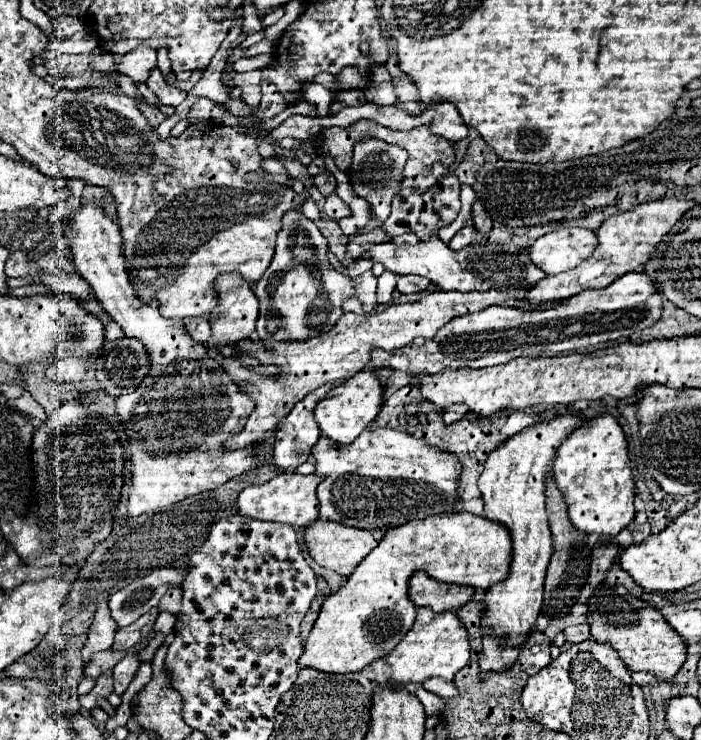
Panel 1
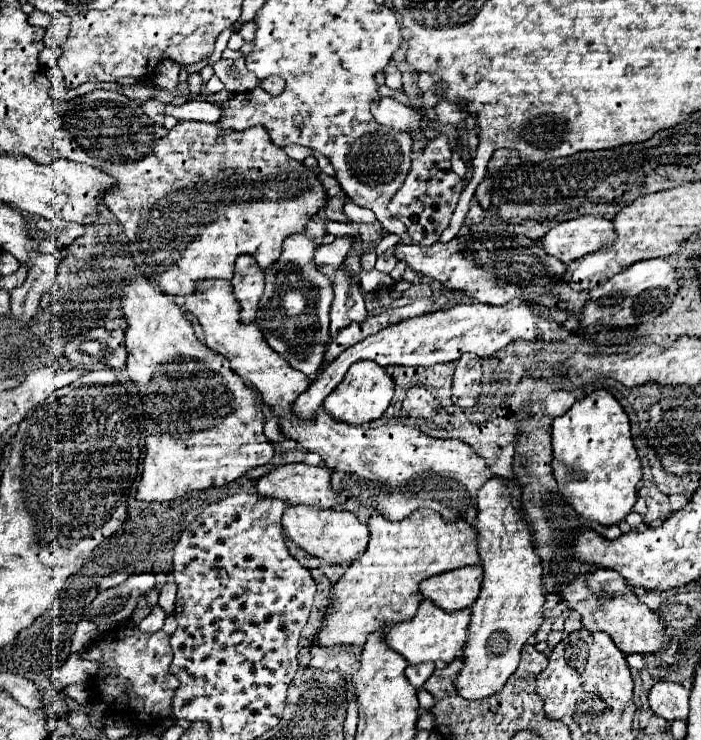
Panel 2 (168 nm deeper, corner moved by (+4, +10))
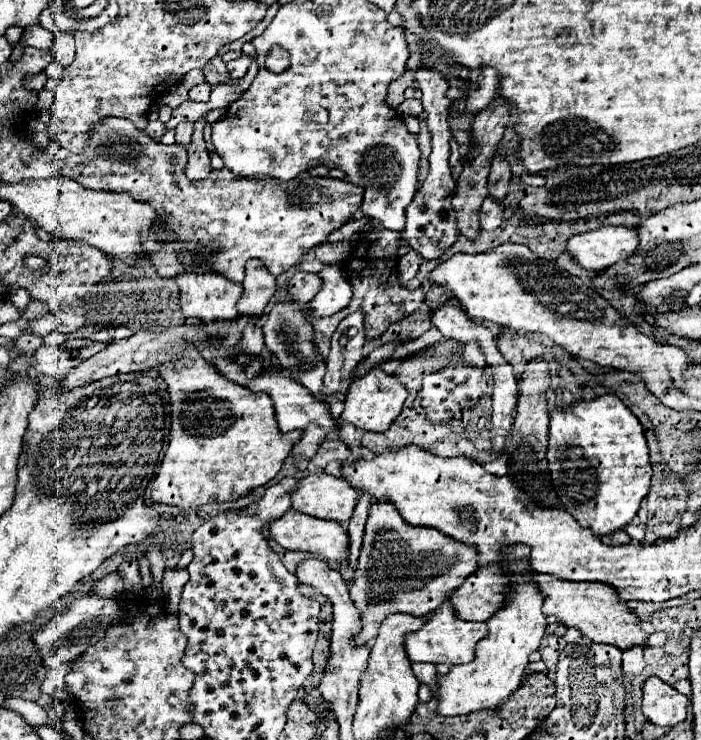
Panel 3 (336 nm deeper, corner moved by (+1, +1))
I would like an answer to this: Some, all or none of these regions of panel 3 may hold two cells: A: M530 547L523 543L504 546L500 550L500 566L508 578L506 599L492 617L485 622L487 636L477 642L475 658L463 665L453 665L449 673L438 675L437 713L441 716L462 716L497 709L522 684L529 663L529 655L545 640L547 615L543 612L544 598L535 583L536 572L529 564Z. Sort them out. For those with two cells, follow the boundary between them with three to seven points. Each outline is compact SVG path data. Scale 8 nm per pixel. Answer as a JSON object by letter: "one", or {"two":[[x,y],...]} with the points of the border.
{"A":"one"}

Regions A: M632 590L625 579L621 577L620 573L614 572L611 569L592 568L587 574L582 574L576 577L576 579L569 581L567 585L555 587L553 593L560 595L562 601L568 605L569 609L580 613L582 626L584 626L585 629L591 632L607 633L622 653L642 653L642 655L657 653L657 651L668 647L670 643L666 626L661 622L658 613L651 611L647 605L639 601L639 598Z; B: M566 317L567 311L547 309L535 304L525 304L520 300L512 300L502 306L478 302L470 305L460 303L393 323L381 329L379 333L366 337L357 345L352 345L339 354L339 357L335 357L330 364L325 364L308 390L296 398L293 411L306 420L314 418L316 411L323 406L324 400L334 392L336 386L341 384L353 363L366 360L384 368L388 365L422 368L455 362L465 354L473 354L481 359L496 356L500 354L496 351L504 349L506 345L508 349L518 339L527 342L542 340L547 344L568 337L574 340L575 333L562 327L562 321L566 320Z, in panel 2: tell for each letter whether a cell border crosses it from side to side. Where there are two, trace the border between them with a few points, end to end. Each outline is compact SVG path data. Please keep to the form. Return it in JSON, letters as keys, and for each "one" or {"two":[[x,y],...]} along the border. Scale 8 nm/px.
{"A":"one","B":"one"}

